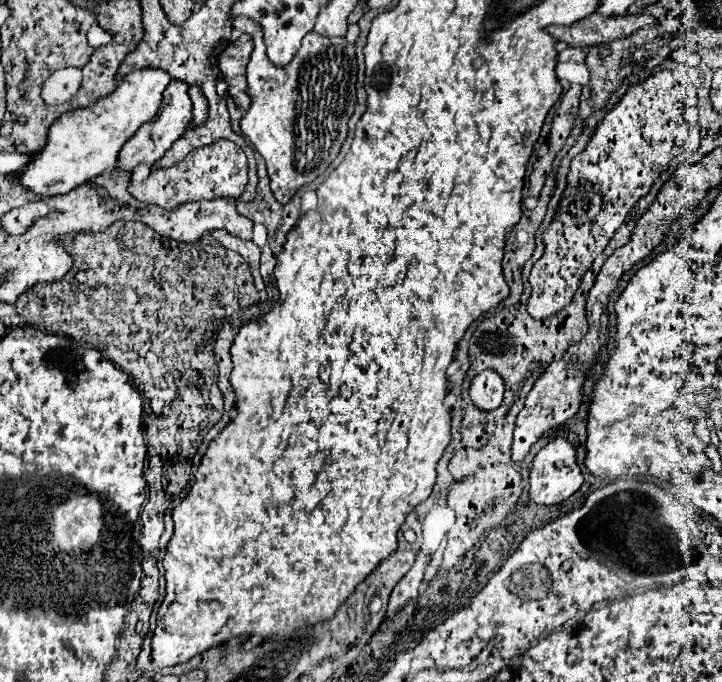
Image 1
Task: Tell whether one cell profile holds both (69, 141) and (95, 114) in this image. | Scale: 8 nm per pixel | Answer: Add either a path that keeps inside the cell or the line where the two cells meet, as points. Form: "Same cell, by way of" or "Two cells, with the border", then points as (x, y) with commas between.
Same cell, by way of (87, 129)

